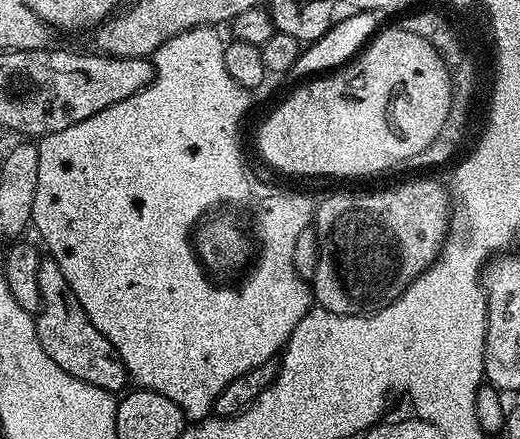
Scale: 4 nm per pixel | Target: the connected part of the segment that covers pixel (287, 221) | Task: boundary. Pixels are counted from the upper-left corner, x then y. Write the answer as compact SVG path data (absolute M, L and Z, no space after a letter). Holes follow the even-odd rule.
M208 32L201 34L204 35L193 42L191 33L179 34L177 38L163 42L150 58L156 68L152 83L134 92L134 96L126 96L126 100L118 100L118 104L110 104L110 108L102 108L102 112L86 116L86 120L78 120L78 124L70 124L70 128L62 128L62 132L46 134L39 139L38 192L34 192L31 220L34 230L36 226L41 240L44 241L43 249L58 264L58 268L62 268L62 276L66 276L66 284L70 284L74 296L78 296L78 304L86 308L90 324L94 324L94 328L98 328L98 332L102 332L102 336L106 336L106 340L114 344L122 364L128 369L129 379L137 387L158 392L166 396L166 400L174 400L174 404L178 404L189 423L203 422L213 413L218 392L222 392L222 388L226 388L230 380L242 376L242 372L250 372L250 368L258 368L258 364L273 361L283 351L294 328L298 328L298 320L302 320L302 316L306 316L306 312L314 306L314 295L309 283L300 278L294 268L294 243L303 230L313 225L314 198L312 202L308 194L299 194L296 190L275 190L272 186L264 186L260 194L256 194L256 182L248 175L244 158L240 155L240 146L236 143L236 129L239 128L244 113L251 108L253 95L238 85L230 72L226 72L225 39L211 38L208 35L211 33ZM223 202L228 206L249 206L252 209L252 218L256 221L256 234L260 237L260 255L256 258L256 267L243 275L245 278L241 286L215 286L211 282L213 279L209 271L200 265L194 249L194 231L198 223L205 216L211 215L211 210Z

